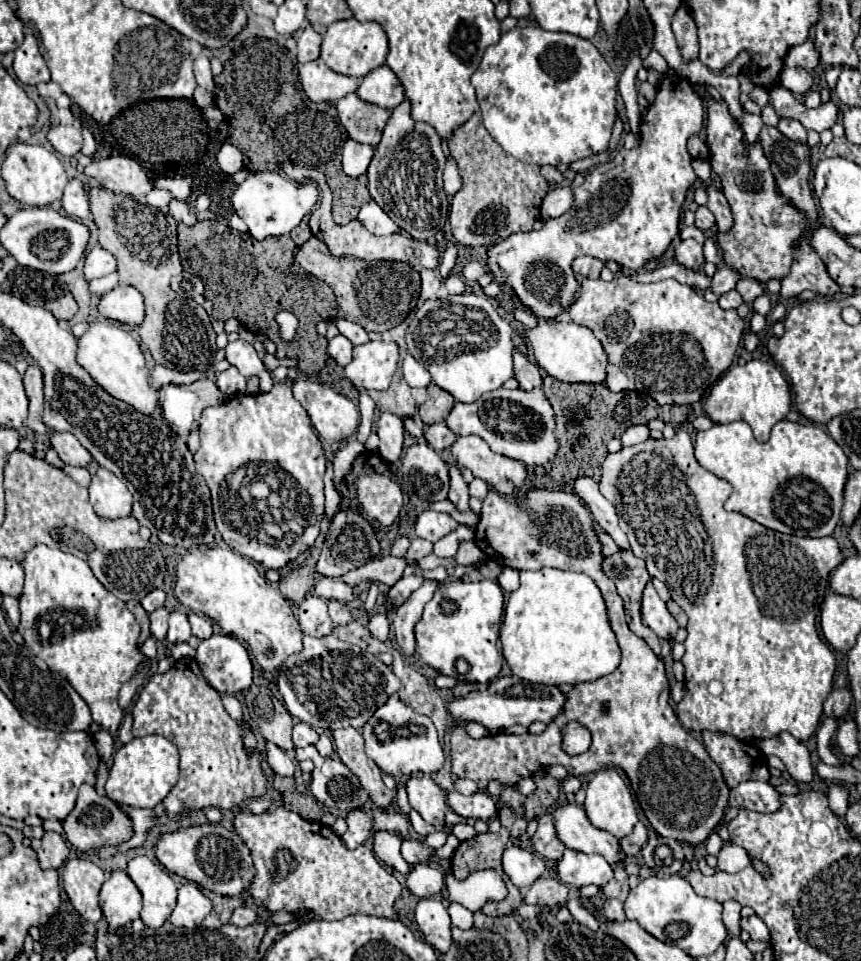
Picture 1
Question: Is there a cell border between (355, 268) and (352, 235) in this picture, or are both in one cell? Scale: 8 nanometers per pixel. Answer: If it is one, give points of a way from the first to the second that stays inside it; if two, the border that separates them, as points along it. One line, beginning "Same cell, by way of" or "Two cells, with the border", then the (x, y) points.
Two cells, with the border (313, 236), (323, 241), (323, 243), (327, 245), (329, 251), (335, 257), (354, 257), (364, 259), (368, 262), (398, 261), (405, 262), (413, 266)

